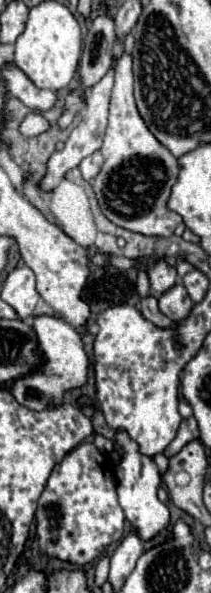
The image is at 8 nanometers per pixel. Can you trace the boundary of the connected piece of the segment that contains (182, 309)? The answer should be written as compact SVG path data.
M176 283L170 291L162 293L158 303L160 303L160 311L166 317L170 317L172 321L176 321L176 323L184 321L190 315L192 307L194 307L194 303L190 301L190 297L188 297L188 293L186 293L182 283Z

